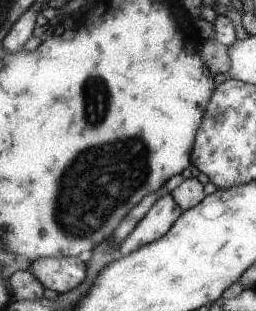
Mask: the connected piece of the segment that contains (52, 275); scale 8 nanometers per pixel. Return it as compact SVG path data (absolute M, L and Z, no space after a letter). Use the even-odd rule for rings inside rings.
M78 256L36 258L28 271L43 288L60 294L79 285L85 276L85 262Z

